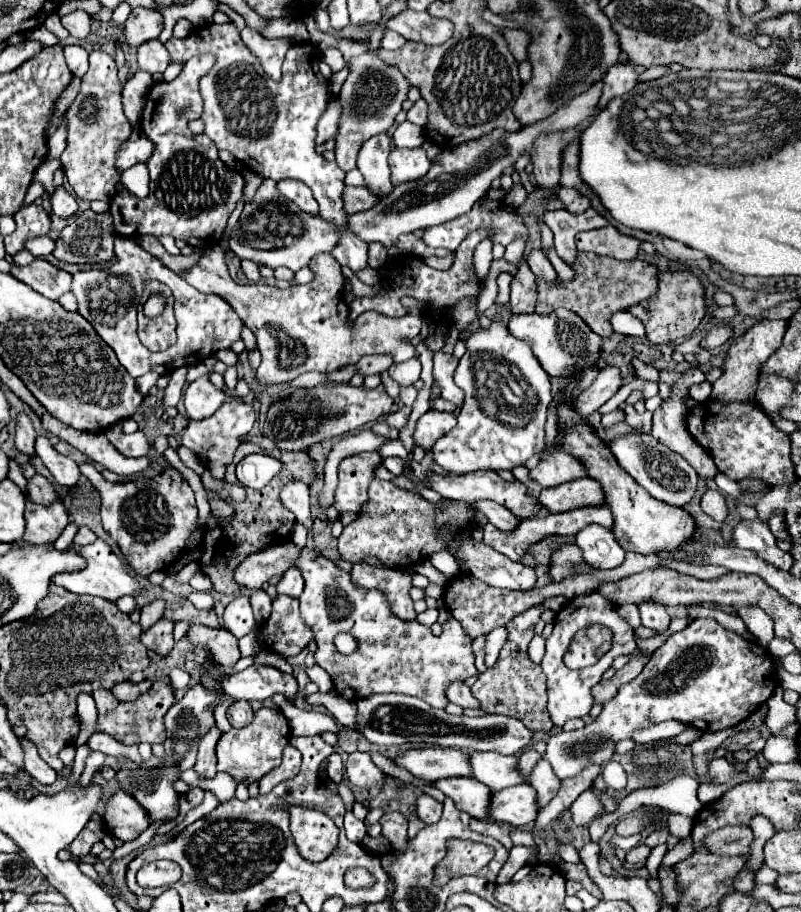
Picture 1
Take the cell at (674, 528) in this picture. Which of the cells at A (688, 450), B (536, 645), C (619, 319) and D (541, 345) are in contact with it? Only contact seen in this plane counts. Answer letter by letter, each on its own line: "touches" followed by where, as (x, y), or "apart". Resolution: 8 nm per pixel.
A: apart
B: apart
C: apart
D: touches (570, 373)

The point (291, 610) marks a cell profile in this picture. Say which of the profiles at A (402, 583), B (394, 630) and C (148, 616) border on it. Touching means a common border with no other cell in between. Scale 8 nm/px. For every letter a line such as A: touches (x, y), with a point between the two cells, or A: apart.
A: apart
B: touches (304, 620)
C: apart

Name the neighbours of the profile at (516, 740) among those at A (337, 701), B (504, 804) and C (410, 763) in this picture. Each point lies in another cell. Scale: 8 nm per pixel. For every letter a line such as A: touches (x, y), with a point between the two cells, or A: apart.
A: touches (354, 715)
B: apart
C: touches (449, 746)

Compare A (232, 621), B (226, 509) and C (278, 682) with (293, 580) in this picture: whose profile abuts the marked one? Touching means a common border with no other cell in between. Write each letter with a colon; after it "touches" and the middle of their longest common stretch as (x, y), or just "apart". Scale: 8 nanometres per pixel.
A: apart
B: apart
C: apart

